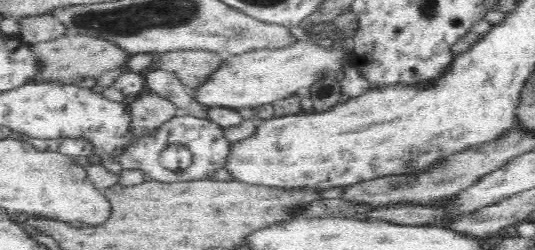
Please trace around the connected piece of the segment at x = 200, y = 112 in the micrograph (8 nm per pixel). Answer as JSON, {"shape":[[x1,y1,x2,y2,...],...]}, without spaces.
{"shape":[[158,68,145,75,146,88,157,93,160,97,169,99,181,114,204,119,208,107,200,105,186,87,172,72]]}

